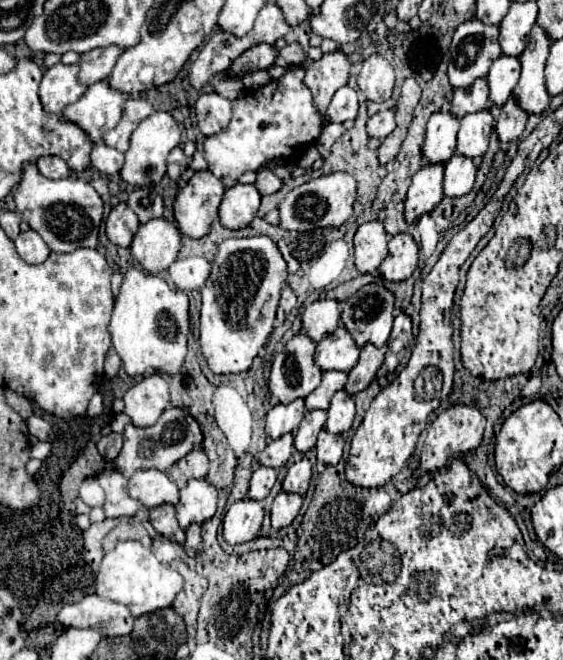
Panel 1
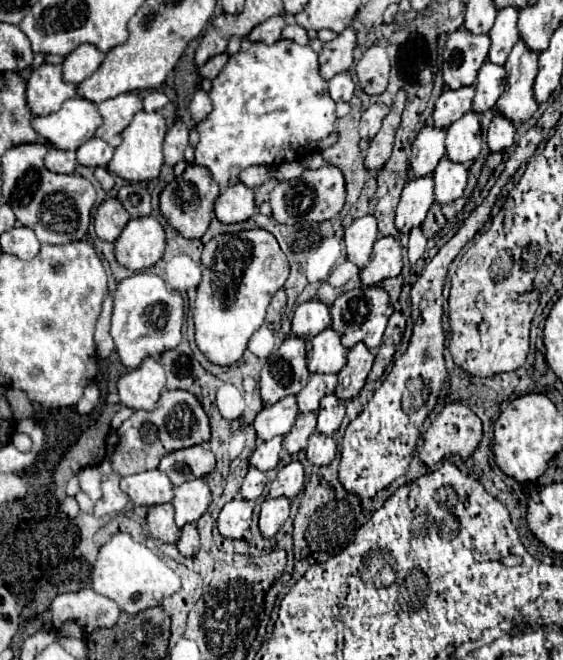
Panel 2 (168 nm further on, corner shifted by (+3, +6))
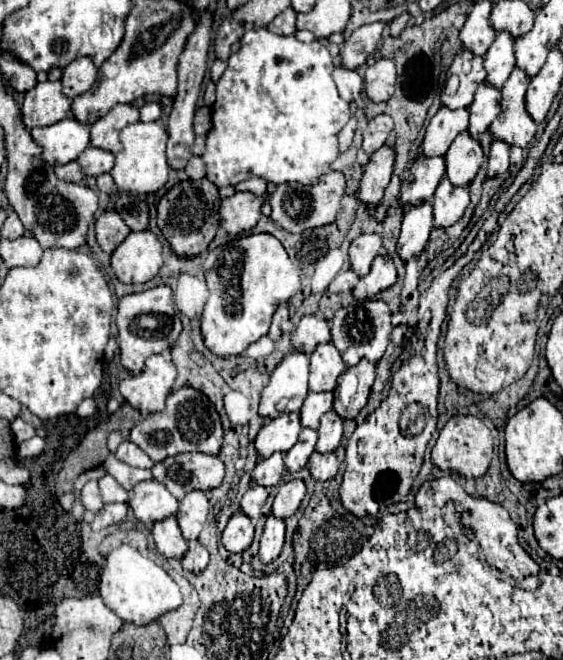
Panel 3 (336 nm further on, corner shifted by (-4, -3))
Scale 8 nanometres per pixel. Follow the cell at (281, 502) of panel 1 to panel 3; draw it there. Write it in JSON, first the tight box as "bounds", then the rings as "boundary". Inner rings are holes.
{"bounds":[259,516,285,564],"boundary":[[[269,516],[265,522],[263,536],[261,536],[261,546],[259,546],[261,562],[269,564],[269,562],[277,560],[277,556],[281,554],[281,548],[283,548],[283,538],[285,538],[285,522],[275,516]]]}

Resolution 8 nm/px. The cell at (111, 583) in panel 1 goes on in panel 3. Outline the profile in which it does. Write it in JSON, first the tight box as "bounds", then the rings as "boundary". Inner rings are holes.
{"bounds":[99,544,181,626],"boundary":[[[127,544],[115,548],[107,556],[107,566],[101,572],[99,594],[105,606],[111,608],[121,620],[137,626],[145,626],[157,620],[161,614],[181,606],[181,592],[179,586],[171,580],[171,576],[151,558],[143,556],[141,552],[137,552]]]}

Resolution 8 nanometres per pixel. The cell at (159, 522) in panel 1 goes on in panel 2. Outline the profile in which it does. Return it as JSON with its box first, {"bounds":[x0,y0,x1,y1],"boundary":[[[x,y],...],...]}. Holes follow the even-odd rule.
{"bounds":[146,503,180,543],"boundary":[[[170,503],[148,507],[146,523],[150,527],[150,533],[164,543],[176,543],[180,537],[180,529],[174,523],[174,507]]]}

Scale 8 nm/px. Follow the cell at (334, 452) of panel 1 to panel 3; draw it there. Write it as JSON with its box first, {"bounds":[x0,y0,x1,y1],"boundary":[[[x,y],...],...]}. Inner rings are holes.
{"bounds":[309,452,337,480],"boundary":[[[313,452],[311,458],[309,458],[309,472],[315,480],[331,480],[335,474],[337,474],[337,456],[331,452],[331,454],[319,454],[319,452]]]}

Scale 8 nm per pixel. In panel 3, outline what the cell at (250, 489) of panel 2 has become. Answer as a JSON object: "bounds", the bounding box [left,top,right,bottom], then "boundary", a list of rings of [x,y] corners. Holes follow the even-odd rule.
{"bounds":[241,484,267,522],"boundary":[[[253,484],[253,486],[245,492],[245,496],[241,498],[241,512],[243,512],[245,516],[249,516],[251,522],[257,522],[259,516],[261,516],[261,508],[263,508],[265,500],[267,500],[267,490],[265,490],[263,486]]]}

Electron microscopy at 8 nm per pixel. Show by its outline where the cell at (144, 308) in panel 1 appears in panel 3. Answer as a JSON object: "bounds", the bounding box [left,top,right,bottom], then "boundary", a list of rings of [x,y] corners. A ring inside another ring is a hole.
{"bounds":[117,286,181,374],"boundary":[[[157,286],[145,292],[127,294],[119,300],[119,312],[117,312],[117,330],[119,330],[119,350],[121,350],[121,364],[133,372],[139,374],[143,370],[145,360],[153,354],[161,354],[163,350],[171,348],[171,344],[181,334],[181,320],[175,314],[175,302],[169,286]]]}

